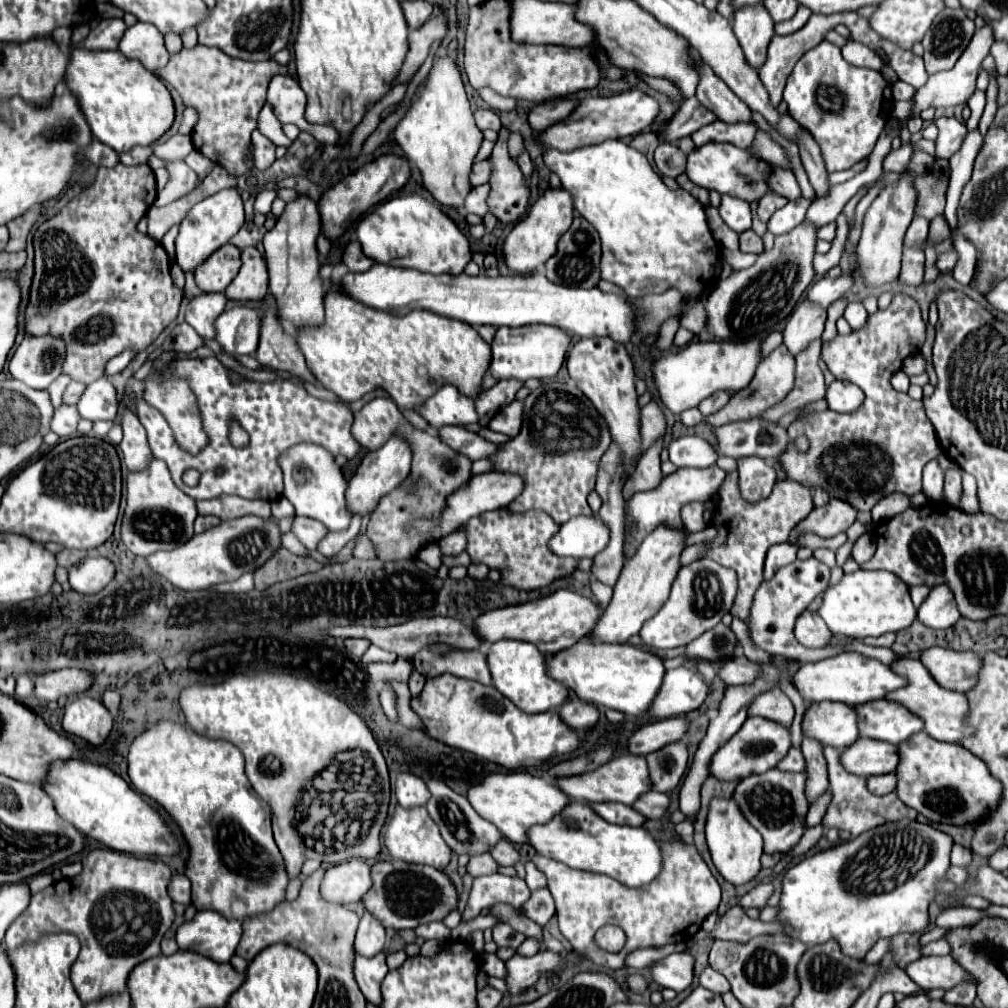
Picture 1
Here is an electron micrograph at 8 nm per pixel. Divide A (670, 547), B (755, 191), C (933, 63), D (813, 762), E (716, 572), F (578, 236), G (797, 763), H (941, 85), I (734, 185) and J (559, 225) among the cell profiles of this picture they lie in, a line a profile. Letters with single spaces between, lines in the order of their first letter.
A
B I
C
D
E
F
G
H
J

